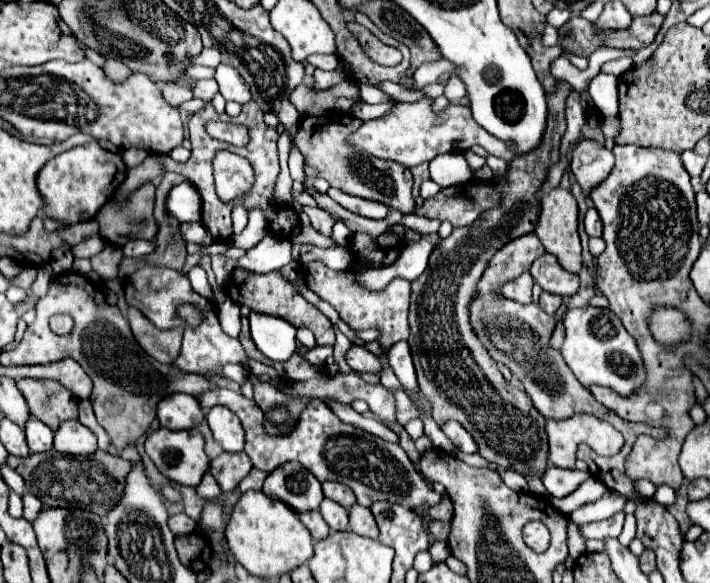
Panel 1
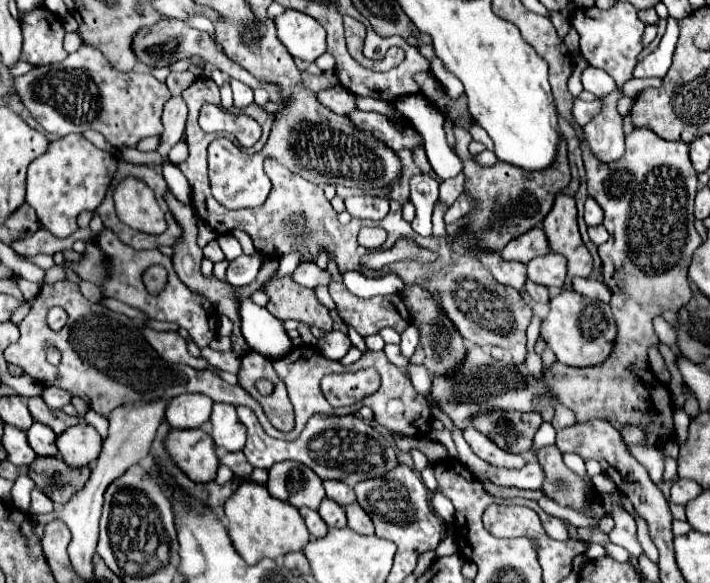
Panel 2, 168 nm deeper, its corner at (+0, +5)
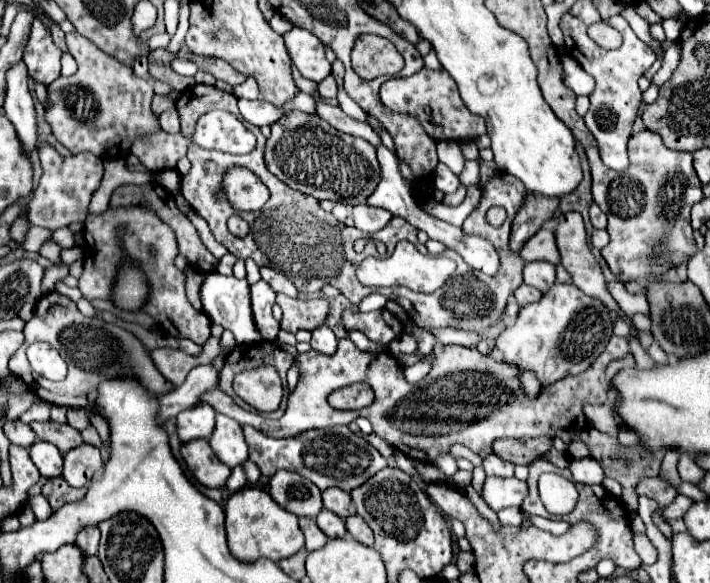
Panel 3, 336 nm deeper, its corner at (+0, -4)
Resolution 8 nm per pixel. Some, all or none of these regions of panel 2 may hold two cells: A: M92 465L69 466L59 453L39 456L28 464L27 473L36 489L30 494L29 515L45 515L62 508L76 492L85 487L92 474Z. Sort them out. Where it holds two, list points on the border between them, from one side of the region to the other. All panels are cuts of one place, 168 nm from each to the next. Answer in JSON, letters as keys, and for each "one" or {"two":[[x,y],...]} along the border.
{"A":{"two":[[35,489],[39,489],[55,507]]}}

